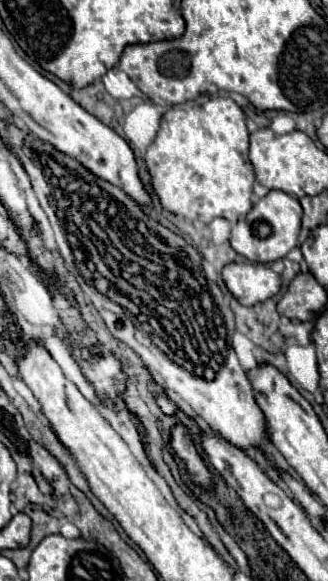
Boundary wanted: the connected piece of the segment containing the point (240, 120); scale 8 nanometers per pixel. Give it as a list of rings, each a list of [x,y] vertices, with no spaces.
[[[216,97],[206,105],[190,109],[170,109],[146,151],[146,165],[162,207],[174,215],[202,223],[224,217],[234,223],[252,209],[252,183],[256,175],[248,159],[246,115],[230,97]]]

